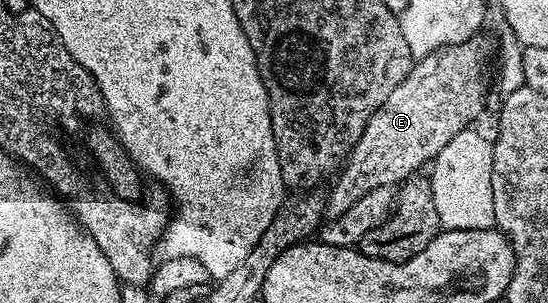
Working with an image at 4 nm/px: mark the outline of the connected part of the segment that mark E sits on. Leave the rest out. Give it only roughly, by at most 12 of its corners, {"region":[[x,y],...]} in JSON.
{"region":[[482,50],[415,61],[366,121],[327,219],[433,163],[482,114]]}

